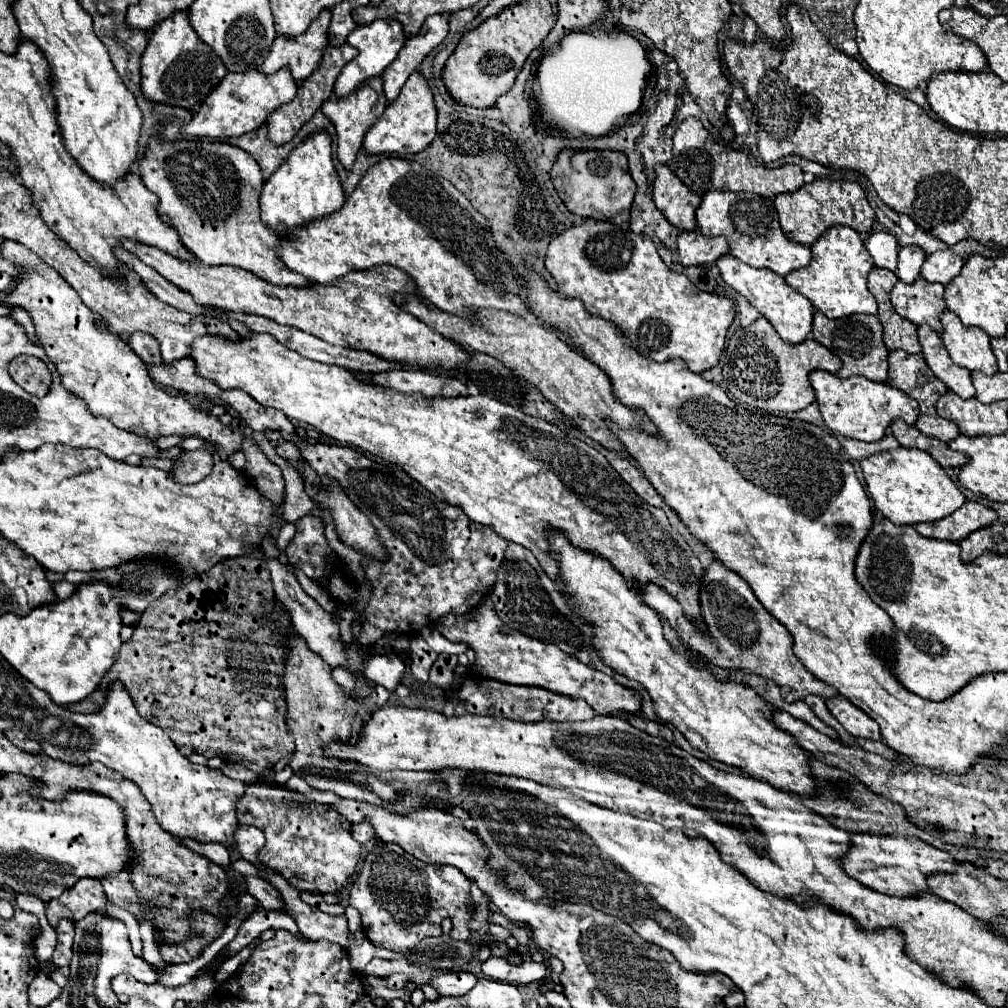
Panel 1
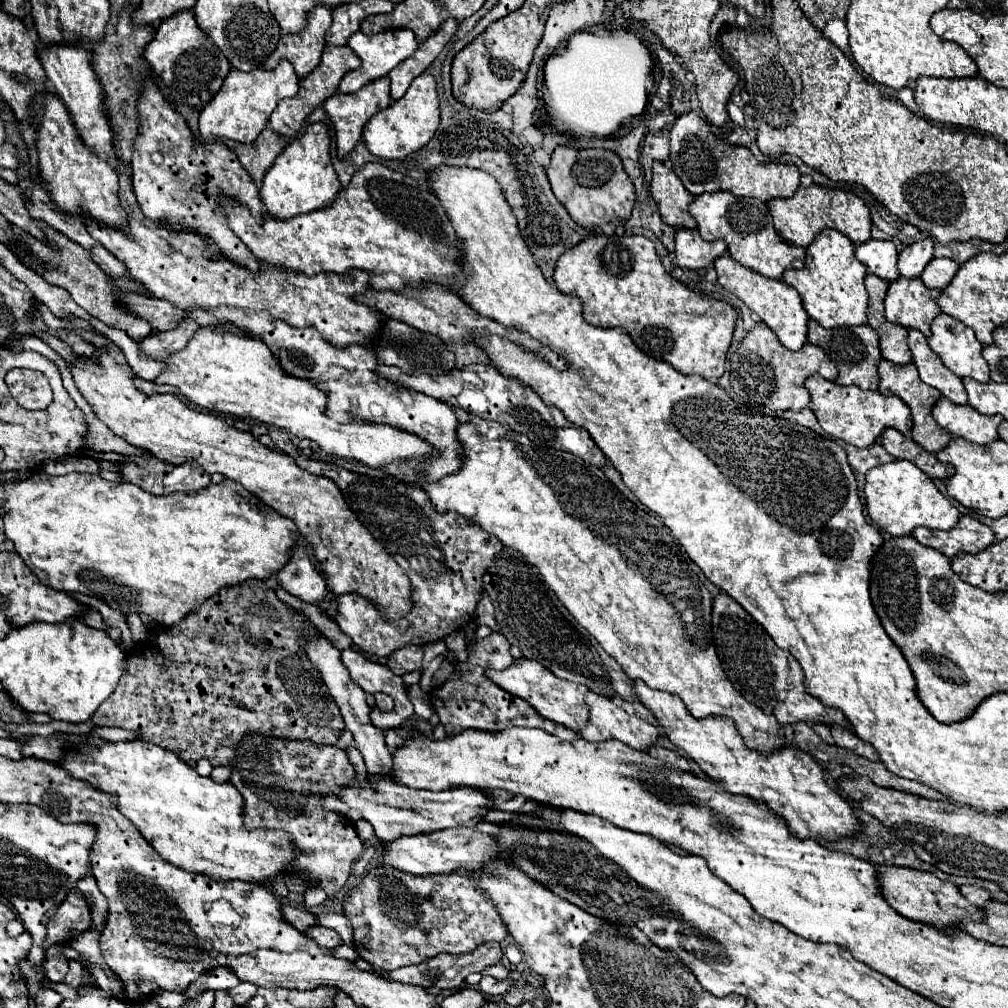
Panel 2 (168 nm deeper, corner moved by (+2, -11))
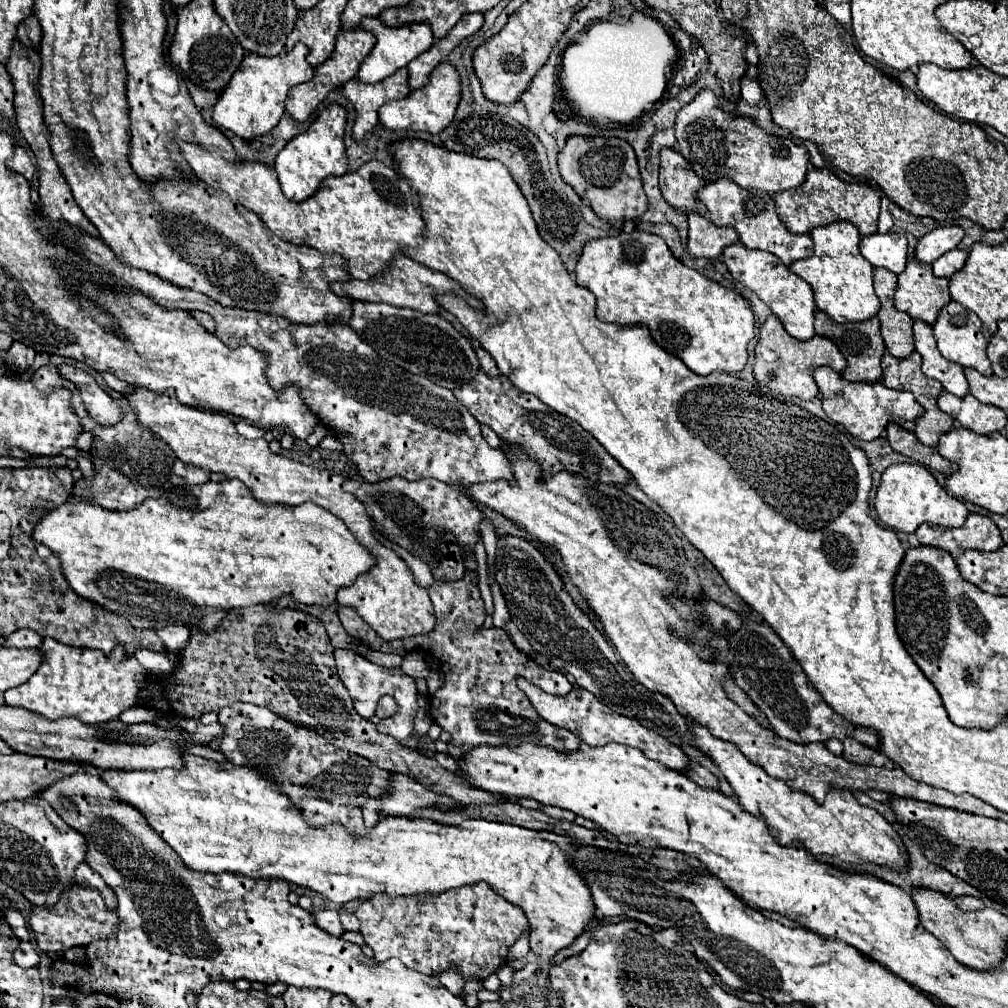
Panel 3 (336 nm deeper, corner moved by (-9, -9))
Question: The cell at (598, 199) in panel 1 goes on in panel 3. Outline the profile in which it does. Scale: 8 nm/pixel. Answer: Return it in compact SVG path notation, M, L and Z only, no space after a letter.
M569 136L565 148L559 152L559 172L563 180L581 196L591 202L591 208L599 218L621 230L625 220L635 220L647 210L647 198L641 188L641 176L635 152L623 138L601 138L601 136Z

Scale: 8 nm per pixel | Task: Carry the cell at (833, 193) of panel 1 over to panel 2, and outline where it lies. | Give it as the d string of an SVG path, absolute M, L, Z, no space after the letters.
M800 186L792 198L774 198L768 202L770 214L774 218L774 228L776 232L790 244L808 248L810 242L814 240L816 234L820 234L826 228L840 230L844 236L848 236L854 244L862 244L870 240L870 230L872 230L872 220L868 206L864 204L862 198L858 198L854 192L844 192L844 190L834 190L834 188L824 188L824 186Z

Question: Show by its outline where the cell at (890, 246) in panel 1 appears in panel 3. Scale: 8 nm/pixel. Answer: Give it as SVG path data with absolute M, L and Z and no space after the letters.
M895 232L887 234L871 234L863 236L859 242L861 254L877 268L883 266L895 274L901 274L905 270L907 262L907 238Z

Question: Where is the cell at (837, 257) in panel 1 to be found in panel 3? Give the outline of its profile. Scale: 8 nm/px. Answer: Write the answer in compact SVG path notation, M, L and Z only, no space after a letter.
M833 222L811 228L809 236L813 238L813 256L797 260L789 268L811 284L817 308L839 324L863 322L875 316L879 298L873 292L873 266L859 252L859 230L851 222Z

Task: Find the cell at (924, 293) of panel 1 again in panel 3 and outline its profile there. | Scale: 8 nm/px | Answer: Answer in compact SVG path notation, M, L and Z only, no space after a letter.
M909 258L905 270L897 276L897 290L895 290L895 306L901 312L907 312L911 318L919 318L927 324L935 324L935 318L939 314L939 310L951 300L949 296L949 280L945 278L937 278L931 270L931 264L919 262L917 258Z

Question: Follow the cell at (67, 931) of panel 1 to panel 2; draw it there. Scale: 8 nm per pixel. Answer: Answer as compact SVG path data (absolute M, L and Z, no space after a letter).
M60 944L60 946L50 946L48 952L46 952L46 976L50 982L62 982L66 972L68 972L68 958L64 956L62 948L66 944Z

